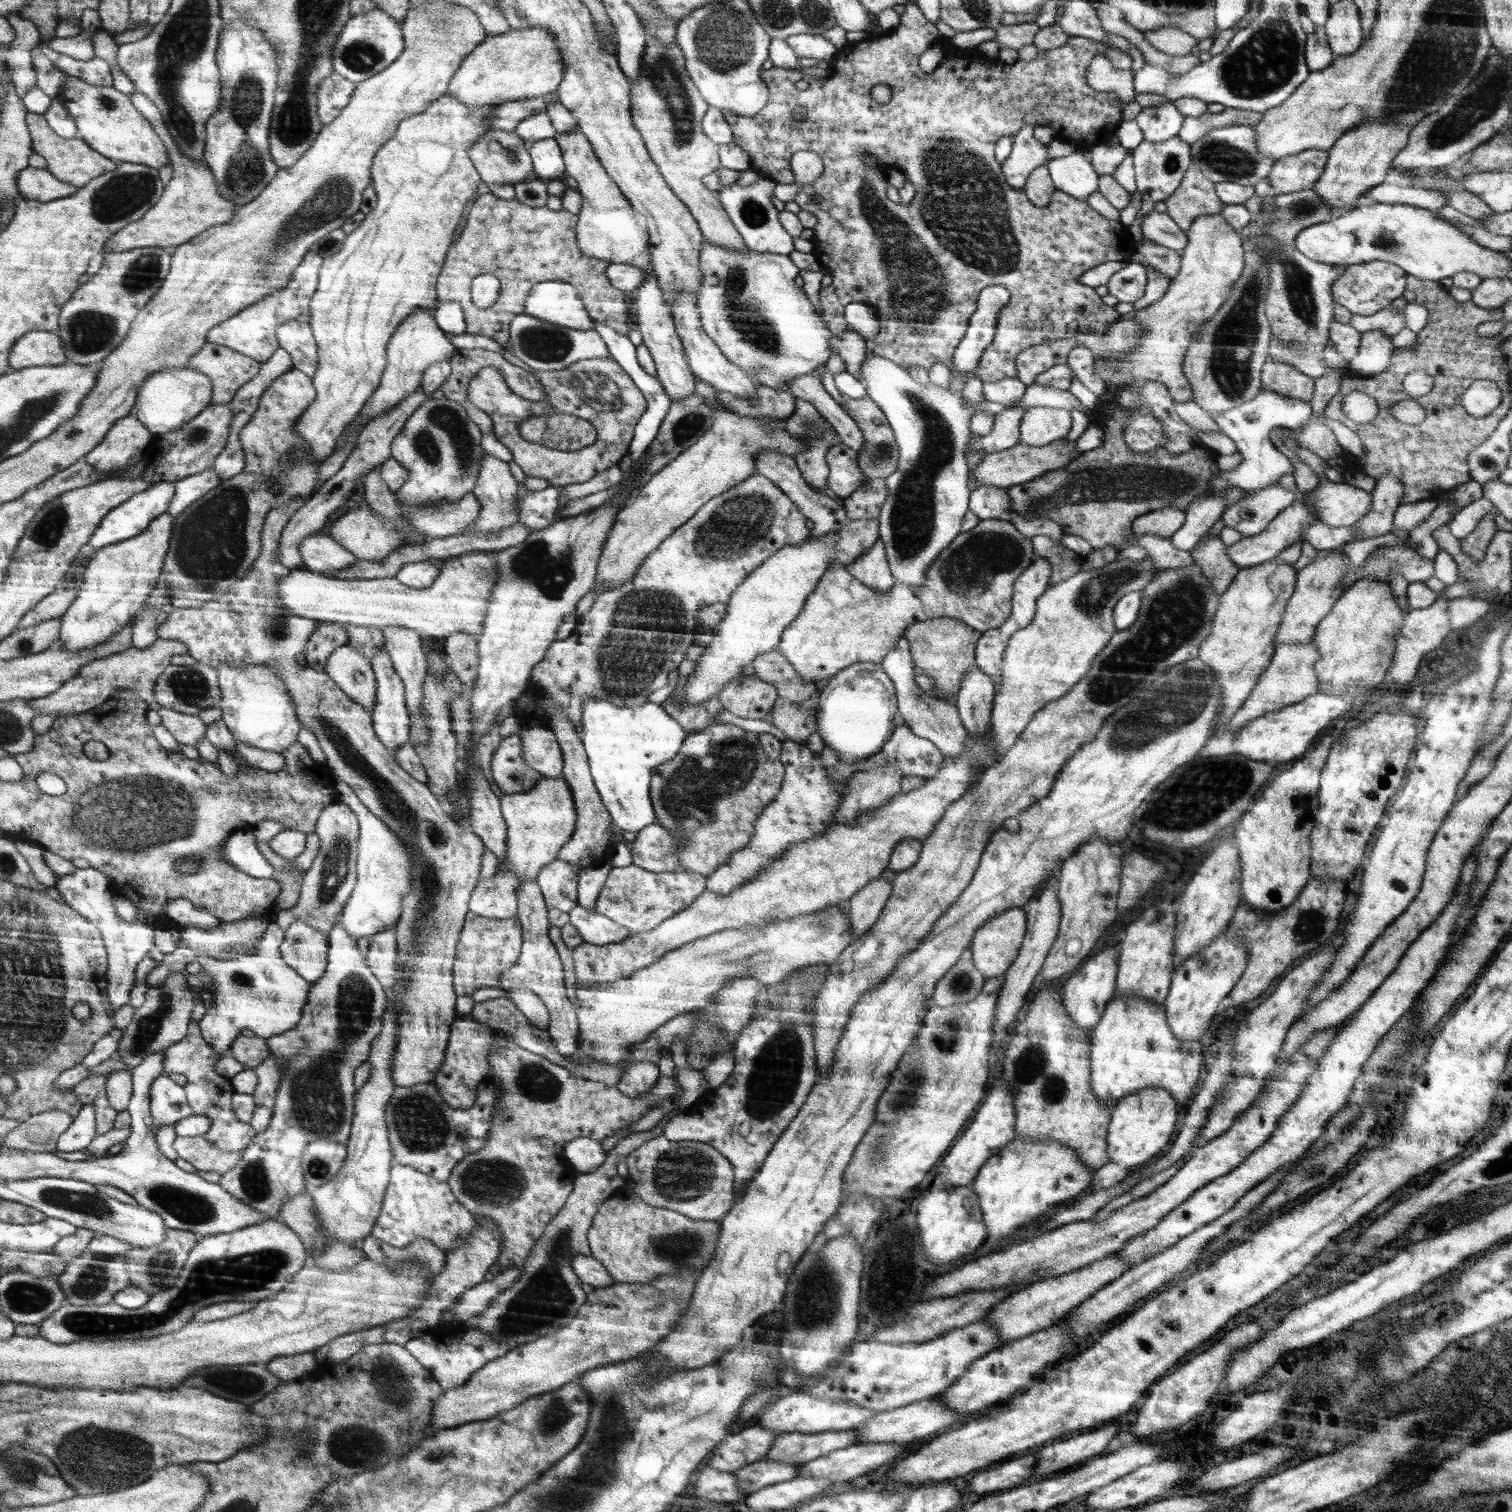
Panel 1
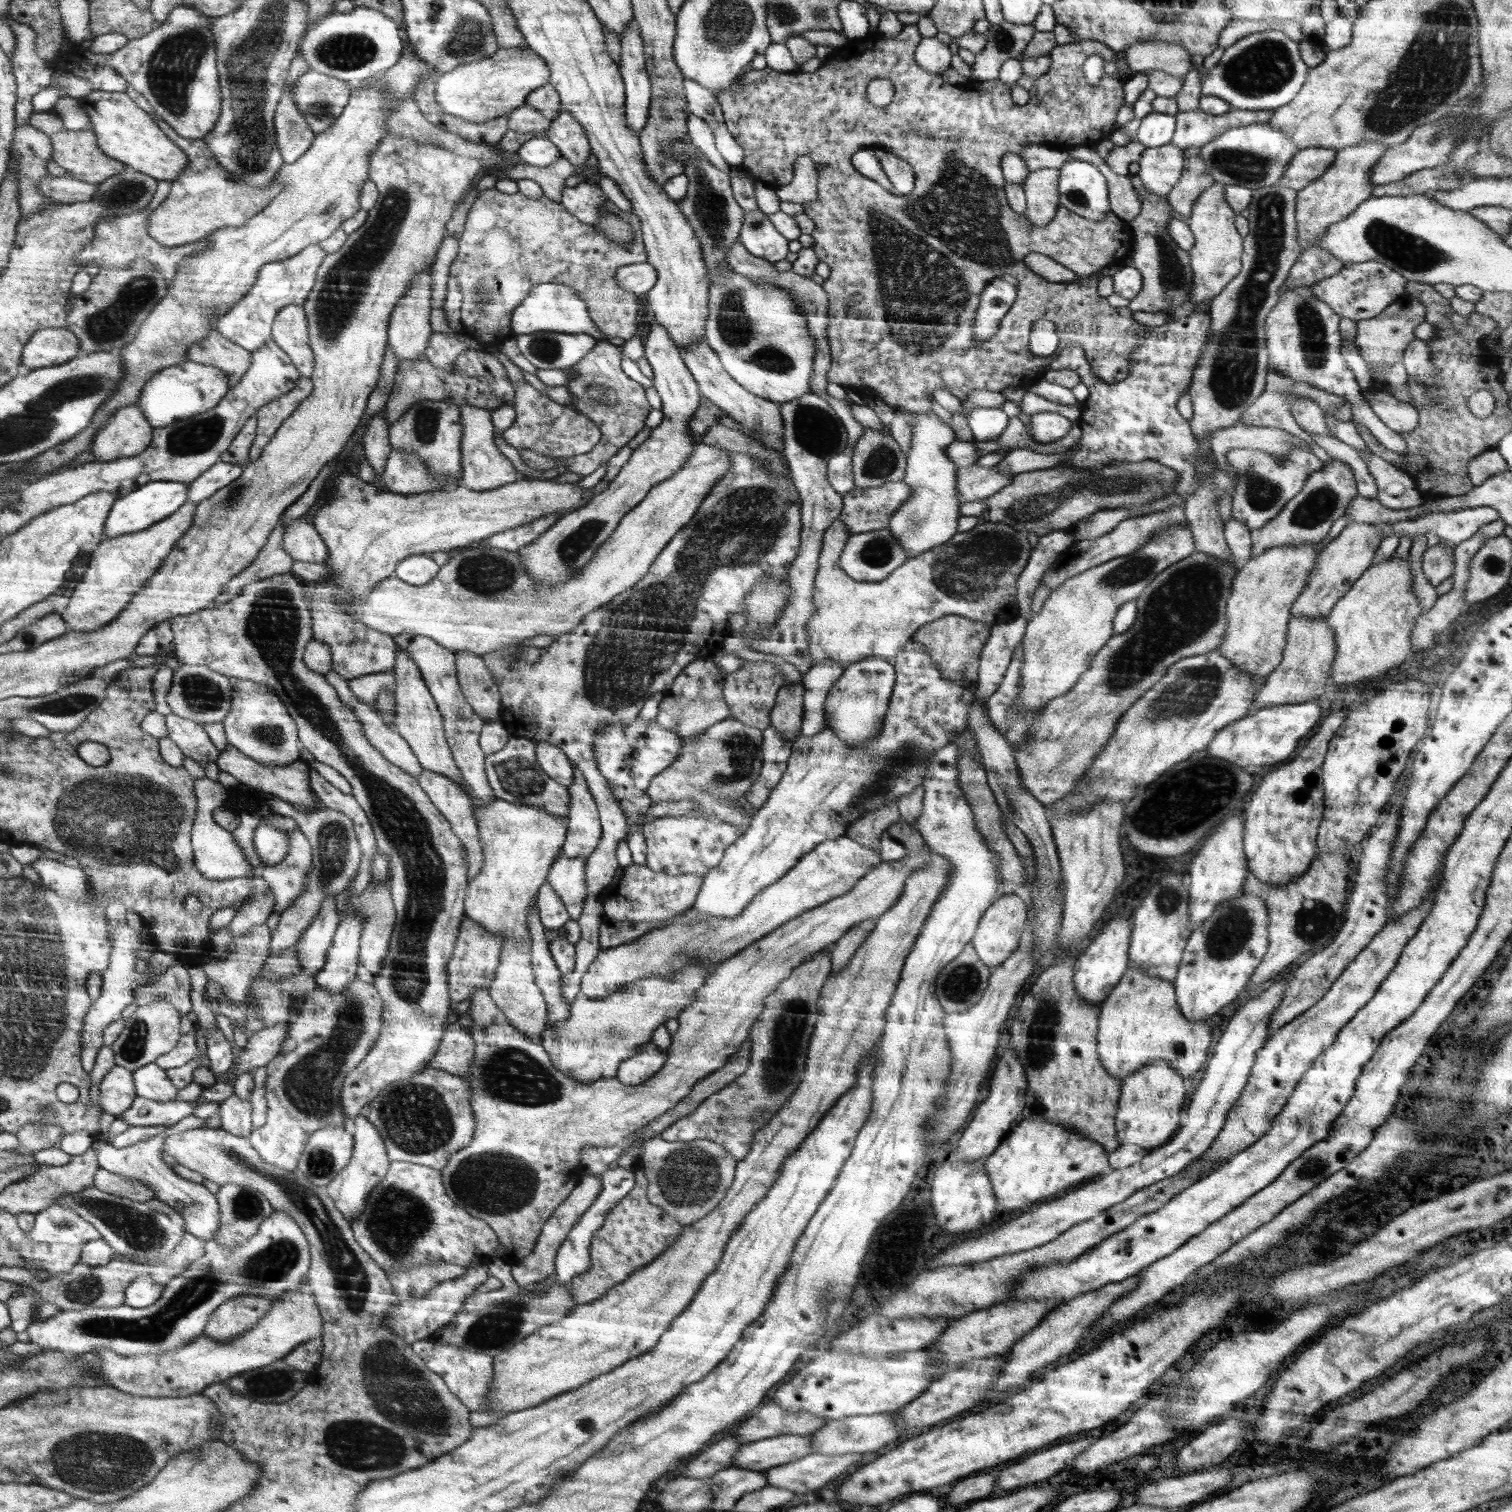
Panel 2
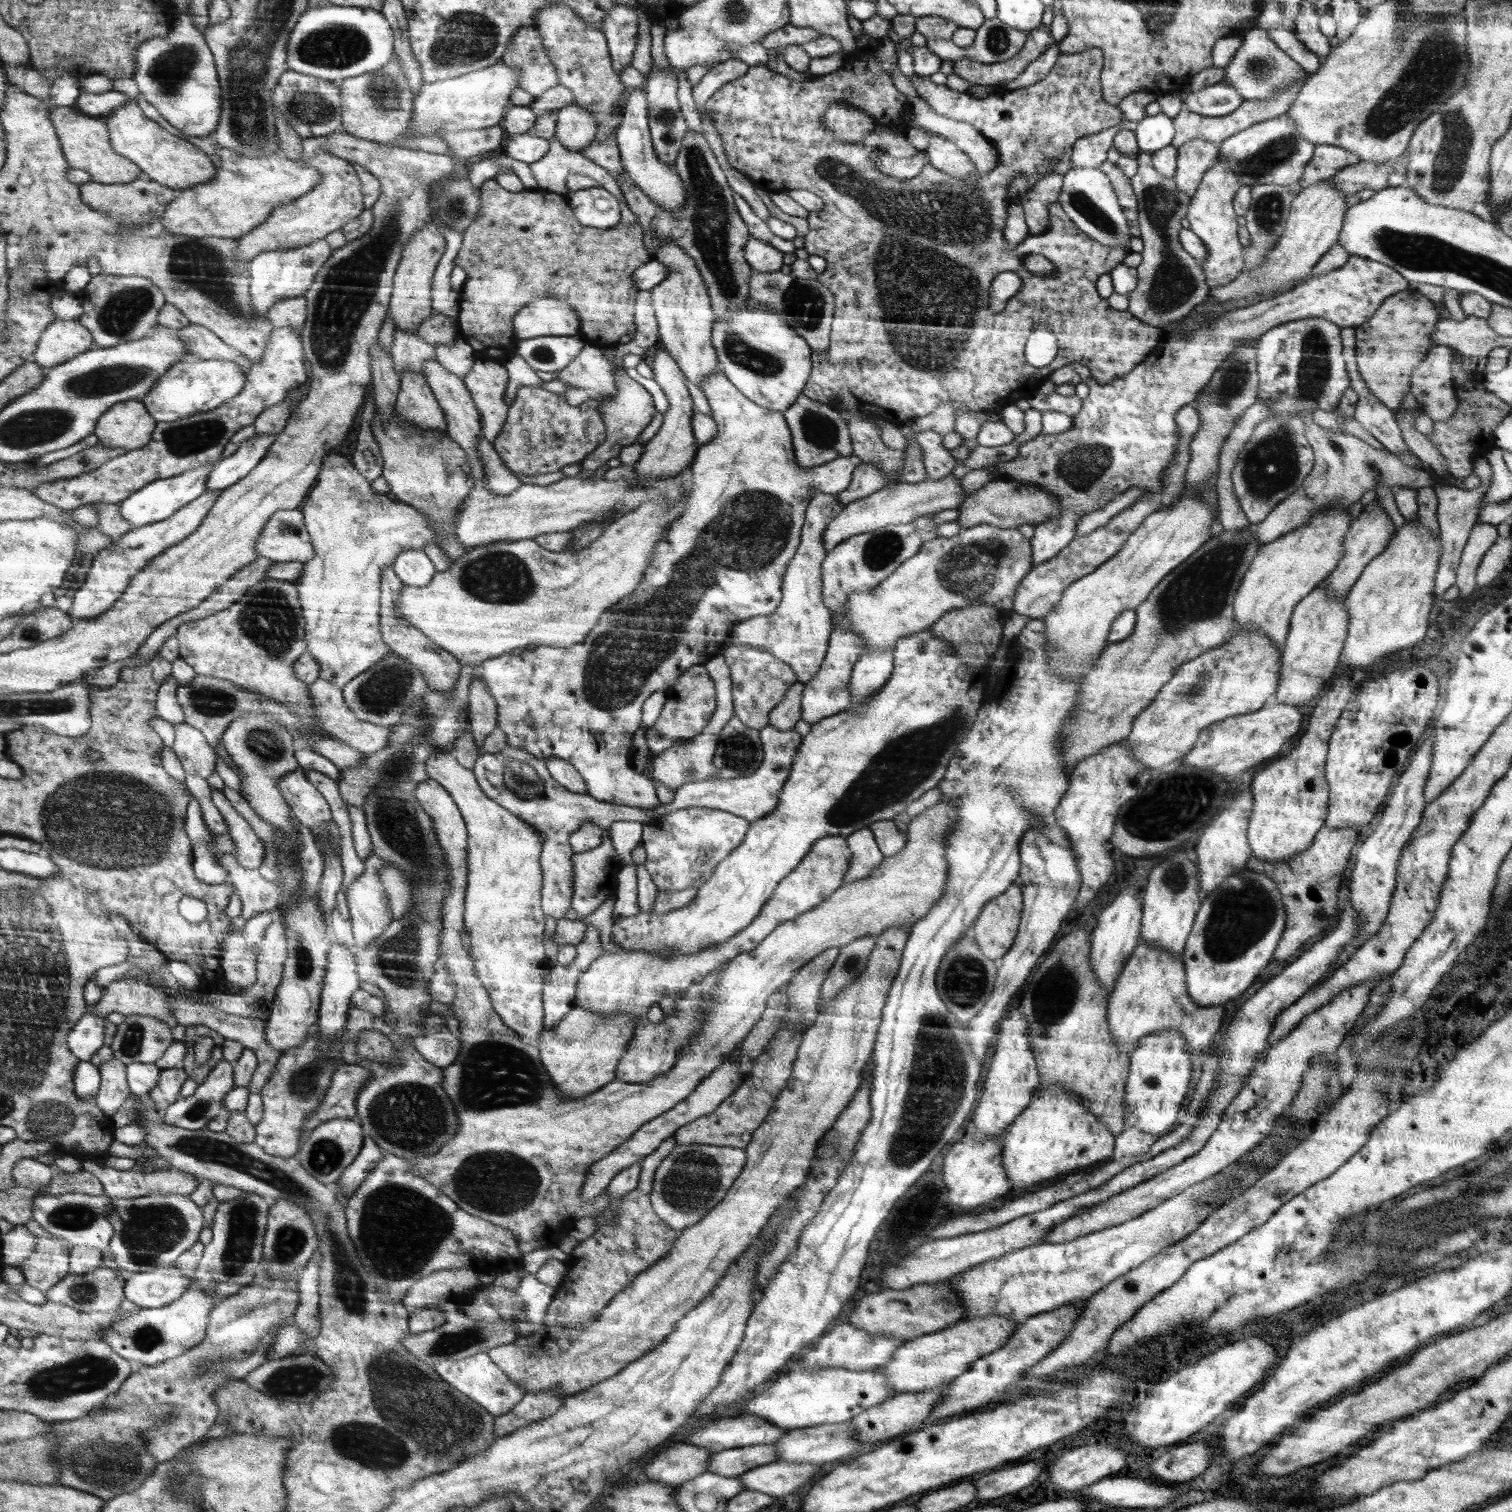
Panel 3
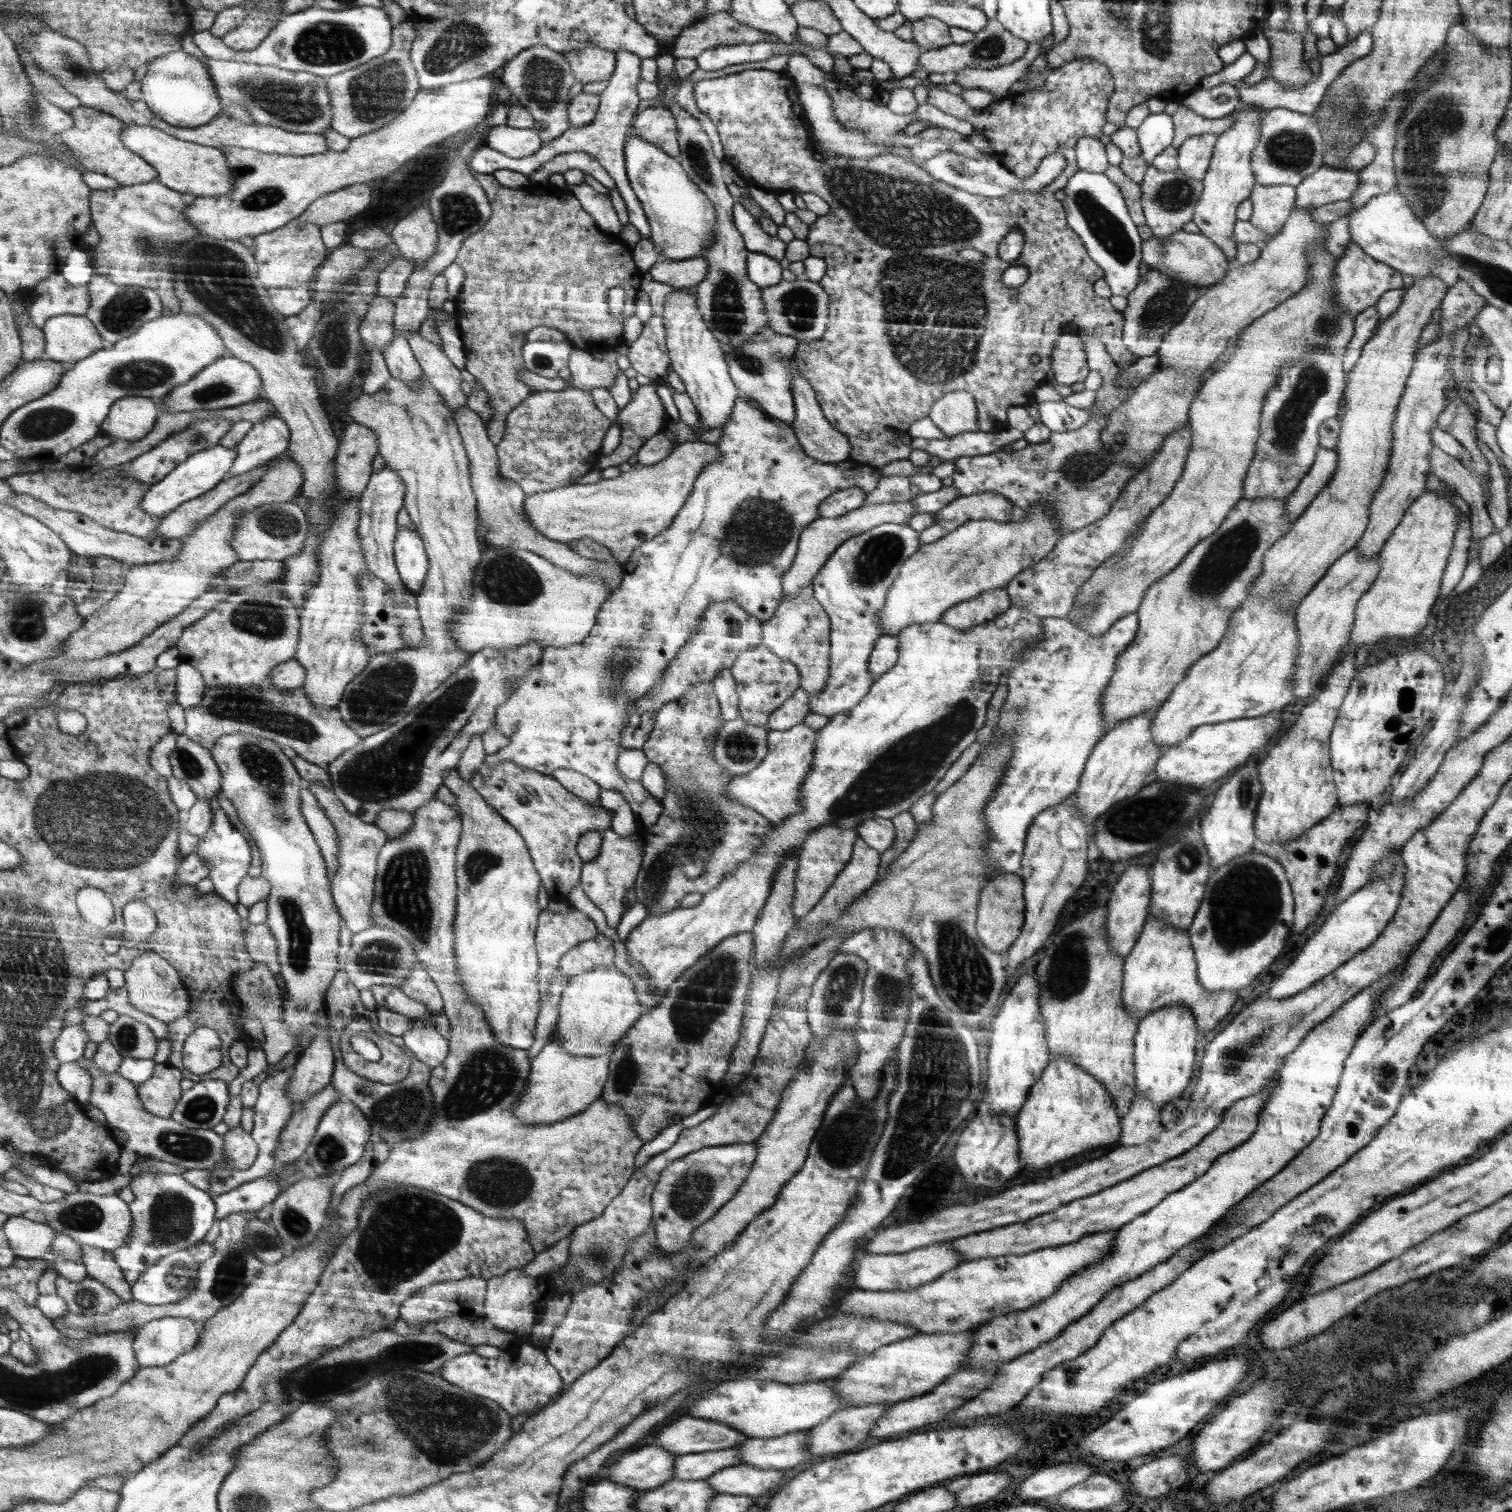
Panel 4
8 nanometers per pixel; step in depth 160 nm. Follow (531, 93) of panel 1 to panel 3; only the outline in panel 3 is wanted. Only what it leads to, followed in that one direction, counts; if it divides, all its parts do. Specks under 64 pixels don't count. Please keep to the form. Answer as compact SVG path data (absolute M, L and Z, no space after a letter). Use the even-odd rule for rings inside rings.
M501 60L491 67L481 68L456 78L438 80L435 83L424 83L415 95L414 118L411 120L411 134L437 134L440 128L450 131L476 130L488 128L502 123L506 110L511 106L510 93L518 88L522 80L522 72Z

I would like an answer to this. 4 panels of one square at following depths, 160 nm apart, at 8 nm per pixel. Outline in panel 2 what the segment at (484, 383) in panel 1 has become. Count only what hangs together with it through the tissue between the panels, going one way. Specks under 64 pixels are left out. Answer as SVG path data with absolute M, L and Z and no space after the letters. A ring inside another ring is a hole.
M600 340L590 353L568 370L570 381L566 388L570 389L572 395L571 404L598 424L602 430L599 443L590 452L570 458L555 458L533 450L518 450L526 466L546 471L566 464L568 465L566 472L574 472L585 477L592 474L599 466L606 464L620 448L626 446L645 427L644 422L650 414L650 404L646 400L643 386L631 380L623 372L623 355L619 346Z

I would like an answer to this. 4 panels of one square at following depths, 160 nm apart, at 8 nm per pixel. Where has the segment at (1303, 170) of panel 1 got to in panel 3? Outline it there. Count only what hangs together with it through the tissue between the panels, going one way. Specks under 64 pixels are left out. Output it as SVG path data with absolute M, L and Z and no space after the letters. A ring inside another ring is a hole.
M1315 145L1311 161L1304 167L1303 177L1298 184L1301 188L1310 187L1312 184L1333 177L1338 171L1347 166L1358 164L1361 158L1336 145Z

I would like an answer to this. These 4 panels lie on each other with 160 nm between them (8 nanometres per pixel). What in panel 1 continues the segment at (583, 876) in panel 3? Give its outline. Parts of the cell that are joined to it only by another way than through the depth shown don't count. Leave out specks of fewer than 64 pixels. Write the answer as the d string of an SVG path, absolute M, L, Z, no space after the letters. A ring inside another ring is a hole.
M554 860L540 870L536 882L548 909L559 908L568 913L578 906L580 872L579 868L562 860Z

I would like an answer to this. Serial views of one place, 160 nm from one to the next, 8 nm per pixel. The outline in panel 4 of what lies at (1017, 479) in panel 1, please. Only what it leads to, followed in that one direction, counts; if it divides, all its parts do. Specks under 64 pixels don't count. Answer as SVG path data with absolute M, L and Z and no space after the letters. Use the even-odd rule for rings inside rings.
M913 495L908 500L887 502L886 504L870 504L848 512L844 516L836 518L818 518L814 523L804 528L801 539L799 540L798 554L795 556L795 562L782 580L784 588L783 596L793 594L796 596L804 588L813 585L815 576L819 574L820 569L831 558L836 550L844 542L861 532L870 531L871 528L878 527L884 523L902 524L918 515L919 510L915 507L915 500L918 495Z

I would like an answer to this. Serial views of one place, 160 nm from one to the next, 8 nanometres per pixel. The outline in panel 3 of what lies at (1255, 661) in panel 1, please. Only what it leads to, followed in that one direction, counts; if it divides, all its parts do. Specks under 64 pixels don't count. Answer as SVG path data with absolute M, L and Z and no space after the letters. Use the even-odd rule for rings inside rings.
M1349 506L1329 509L1328 512L1316 514L1307 525L1296 527L1295 530L1284 533L1280 538L1260 546L1233 600L1235 621L1239 628L1264 633L1280 652L1285 647L1294 607L1307 594L1310 594L1316 585L1327 578L1343 555L1345 549L1343 542L1351 525Z

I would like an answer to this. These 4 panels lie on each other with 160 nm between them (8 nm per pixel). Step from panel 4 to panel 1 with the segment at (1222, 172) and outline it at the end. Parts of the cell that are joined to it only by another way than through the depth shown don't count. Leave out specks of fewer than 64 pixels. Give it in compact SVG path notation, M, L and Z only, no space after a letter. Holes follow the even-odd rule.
M1220 214L1198 216L1192 221L1188 232L1188 243L1182 251L1180 258L1180 271L1171 281L1171 285L1165 292L1164 297L1152 303L1152 305L1135 311L1135 316L1131 319L1139 324L1143 331L1139 336L1139 341L1133 350L1127 350L1119 356L1104 356L1095 358L1092 364L1096 376L1104 382L1110 392L1116 392L1136 380L1152 380L1164 384L1173 400L1186 402L1192 399L1190 383L1184 376L1183 360L1187 353L1187 348L1194 342L1195 336L1200 327L1203 327L1208 319L1216 315L1220 308L1226 304L1233 284L1242 276L1244 270L1244 248L1242 239L1238 231L1228 224L1228 221Z

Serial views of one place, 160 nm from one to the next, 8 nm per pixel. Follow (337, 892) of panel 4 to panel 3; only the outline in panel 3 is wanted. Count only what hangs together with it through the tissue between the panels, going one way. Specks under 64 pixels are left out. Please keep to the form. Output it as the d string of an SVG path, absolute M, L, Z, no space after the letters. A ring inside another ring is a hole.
M371 853L364 864L364 872L348 885L345 899L351 918L351 929L355 940L355 948L364 949L393 921L391 910L385 895L384 887L379 879L379 870L382 870L384 862Z

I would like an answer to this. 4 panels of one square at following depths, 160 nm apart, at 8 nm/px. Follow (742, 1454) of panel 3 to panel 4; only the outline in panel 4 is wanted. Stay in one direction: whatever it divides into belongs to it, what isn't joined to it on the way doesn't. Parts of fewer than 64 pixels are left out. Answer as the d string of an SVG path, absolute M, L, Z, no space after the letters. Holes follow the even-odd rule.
M737 1448L718 1449L708 1452L681 1454L675 1460L673 1478L700 1480L717 1473L720 1469L741 1464Z

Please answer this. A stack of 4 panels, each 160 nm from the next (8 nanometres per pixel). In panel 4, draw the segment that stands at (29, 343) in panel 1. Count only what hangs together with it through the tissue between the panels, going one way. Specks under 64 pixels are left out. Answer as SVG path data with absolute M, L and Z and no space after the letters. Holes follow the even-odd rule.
M58 315L47 320L43 333L51 361L72 364L94 354L106 344L99 329L86 315Z

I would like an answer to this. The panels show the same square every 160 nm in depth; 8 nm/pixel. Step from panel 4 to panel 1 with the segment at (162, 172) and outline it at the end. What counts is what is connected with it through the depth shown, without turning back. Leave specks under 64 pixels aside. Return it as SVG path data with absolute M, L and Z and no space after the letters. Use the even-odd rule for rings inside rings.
M75 76L66 79L63 90L57 96L74 118L76 138L87 141L96 152L112 160L145 164L150 168L160 168L169 163L170 157L163 139L147 119L131 103L130 96L113 86L94 86Z

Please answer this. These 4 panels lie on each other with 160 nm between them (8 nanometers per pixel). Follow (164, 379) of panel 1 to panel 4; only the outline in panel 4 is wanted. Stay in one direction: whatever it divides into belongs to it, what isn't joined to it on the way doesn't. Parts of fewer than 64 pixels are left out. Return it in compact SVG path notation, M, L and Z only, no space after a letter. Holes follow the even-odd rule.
M227 355L212 363L192 381L176 387L163 399L165 413L190 411L215 411L218 409L238 407L252 400L259 399L263 393L263 378L255 365L240 360L234 355Z

